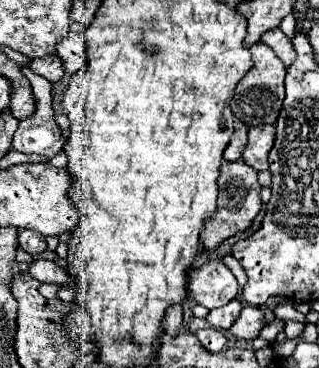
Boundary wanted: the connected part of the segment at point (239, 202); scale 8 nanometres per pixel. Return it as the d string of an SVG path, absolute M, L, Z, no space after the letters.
M243 161L237 163L223 163L221 175L219 175L219 197L217 197L217 213L213 219L209 219L209 225L201 231L201 243L207 251L217 249L225 239L237 235L239 231L245 231L251 227L253 219L261 211L261 197L259 197L259 183L257 183L257 171L243 165Z

